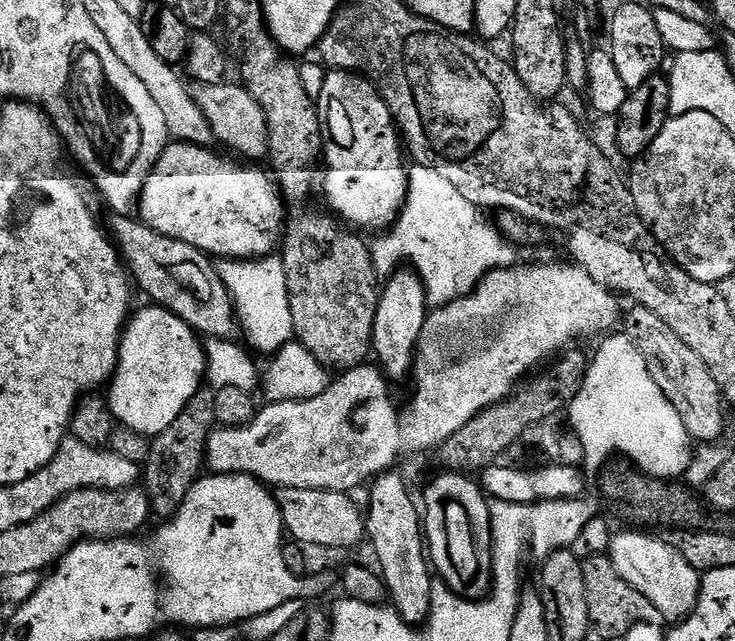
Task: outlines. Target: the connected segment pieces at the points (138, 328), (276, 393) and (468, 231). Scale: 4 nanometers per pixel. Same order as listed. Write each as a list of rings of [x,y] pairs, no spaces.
[[[147,306],[133,315],[123,329],[120,338],[120,358],[116,361],[116,371],[106,392],[106,399],[112,416],[123,427],[138,430],[138,434],[149,438],[162,434],[182,414],[182,406],[194,398],[206,380],[208,357],[204,354],[201,337],[182,318],[167,312],[159,306]]]
[[[279,255],[262,260],[226,260],[216,264],[216,273],[222,278],[226,290],[236,303],[236,319],[240,321],[243,339],[248,339],[260,352],[276,352],[284,348],[262,372],[262,393],[270,404],[318,398],[328,389],[329,369],[325,368],[306,346],[294,340],[294,322],[290,314],[290,298],[286,286],[286,270]]]
[[[413,163],[408,168],[408,196],[404,200],[400,219],[385,235],[389,236],[384,240],[384,249],[378,252],[379,275],[387,278],[397,271],[398,266],[407,265],[404,263],[409,260],[412,263],[409,264],[411,271],[417,272],[421,282],[424,283],[424,293],[428,296],[429,305],[439,306],[449,304],[451,300],[462,299],[480,285],[480,280],[488,272],[493,272],[496,268],[510,268],[517,263],[517,249],[501,236],[497,227],[492,225],[491,228],[484,216],[485,213],[470,202],[466,202],[466,198],[462,198],[462,194],[458,194],[458,189],[450,182],[446,182],[442,174]]]

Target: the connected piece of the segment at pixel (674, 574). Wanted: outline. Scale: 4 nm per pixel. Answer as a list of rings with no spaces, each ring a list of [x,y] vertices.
[[[624,530],[612,540],[612,545],[606,549],[607,555],[612,561],[614,570],[623,580],[630,582],[638,594],[646,594],[650,602],[659,610],[661,617],[668,622],[679,622],[684,617],[695,612],[696,603],[700,597],[701,573],[694,566],[682,558],[678,550],[668,545],[667,539],[649,534],[644,530]]]

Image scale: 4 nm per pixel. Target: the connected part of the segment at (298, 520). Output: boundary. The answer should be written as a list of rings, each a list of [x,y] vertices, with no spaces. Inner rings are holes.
[[[282,488],[275,493],[276,501],[282,514],[284,531],[295,543],[301,546],[313,544],[316,548],[352,548],[366,536],[366,516],[346,492],[331,492],[330,490],[294,490]]]

